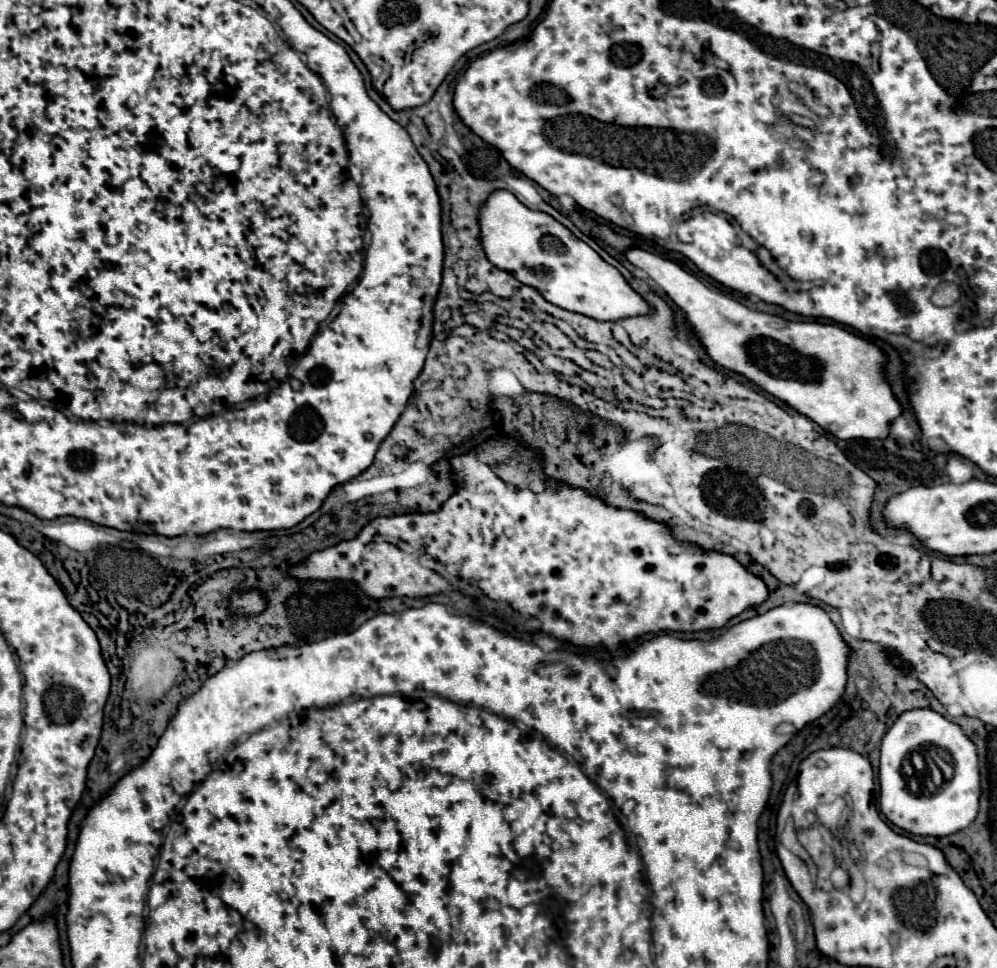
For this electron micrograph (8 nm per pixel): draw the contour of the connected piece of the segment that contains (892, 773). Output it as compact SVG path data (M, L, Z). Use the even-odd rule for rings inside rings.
M918 708L918 710L908 710L898 716L898 720L892 724L892 728L886 732L882 738L882 748L880 748L880 766L878 778L880 782L879 808L886 814L886 818L896 824L898 828L918 834L918 836L950 836L966 826L970 826L978 814L978 798L981 795L980 776L978 776L978 756L976 756L976 746L968 740L968 736L962 732L958 724L948 722L944 716L930 708ZM914 750L926 750L926 760L934 762L938 768L942 768L942 782L936 788L934 794L928 794L926 784L922 782L924 774L924 760L918 754L912 754ZM912 754L910 758L918 758L918 768L916 776L922 786L920 794L914 796L908 790L906 778L902 774L902 760Z

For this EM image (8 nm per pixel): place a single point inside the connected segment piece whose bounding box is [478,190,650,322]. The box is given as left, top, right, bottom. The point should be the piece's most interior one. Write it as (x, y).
(540, 252)

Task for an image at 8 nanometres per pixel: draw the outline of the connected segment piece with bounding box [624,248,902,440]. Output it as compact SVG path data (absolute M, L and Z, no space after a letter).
M632 248L624 252L626 260L644 270L666 294L668 298L682 310L686 324L692 330L692 336L704 346L706 354L722 368L732 370L736 374L742 374L756 386L760 386L764 392L772 394L774 398L786 402L790 408L798 410L806 418L814 420L820 428L824 428L828 434L850 440L850 438L886 438L888 426L894 418L900 416L902 408L898 406L896 396L892 394L888 382L884 380L882 366L886 364L886 358L882 350L864 338L834 326L834 324L818 324L818 322L788 322L780 316L770 316L758 310L750 310L744 304L706 288L698 278L684 272L678 264L664 260L656 254L650 254L640 248Z

